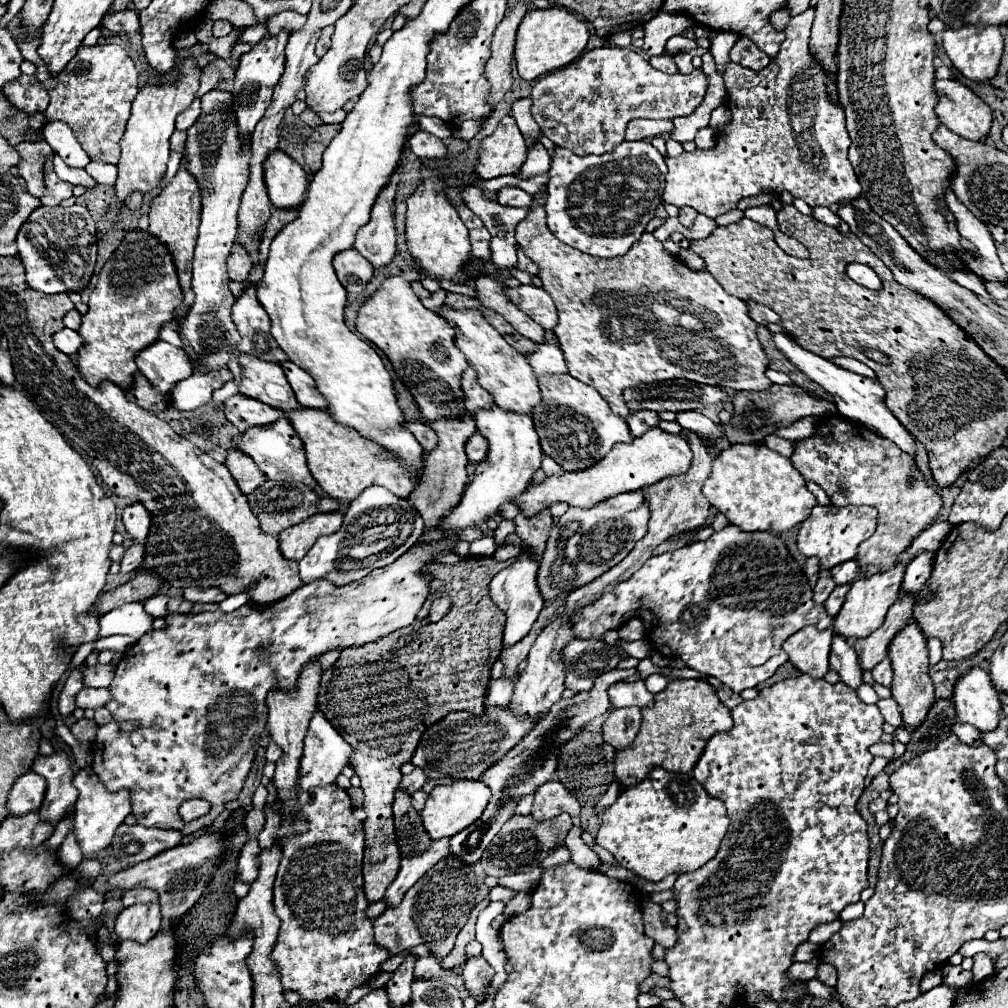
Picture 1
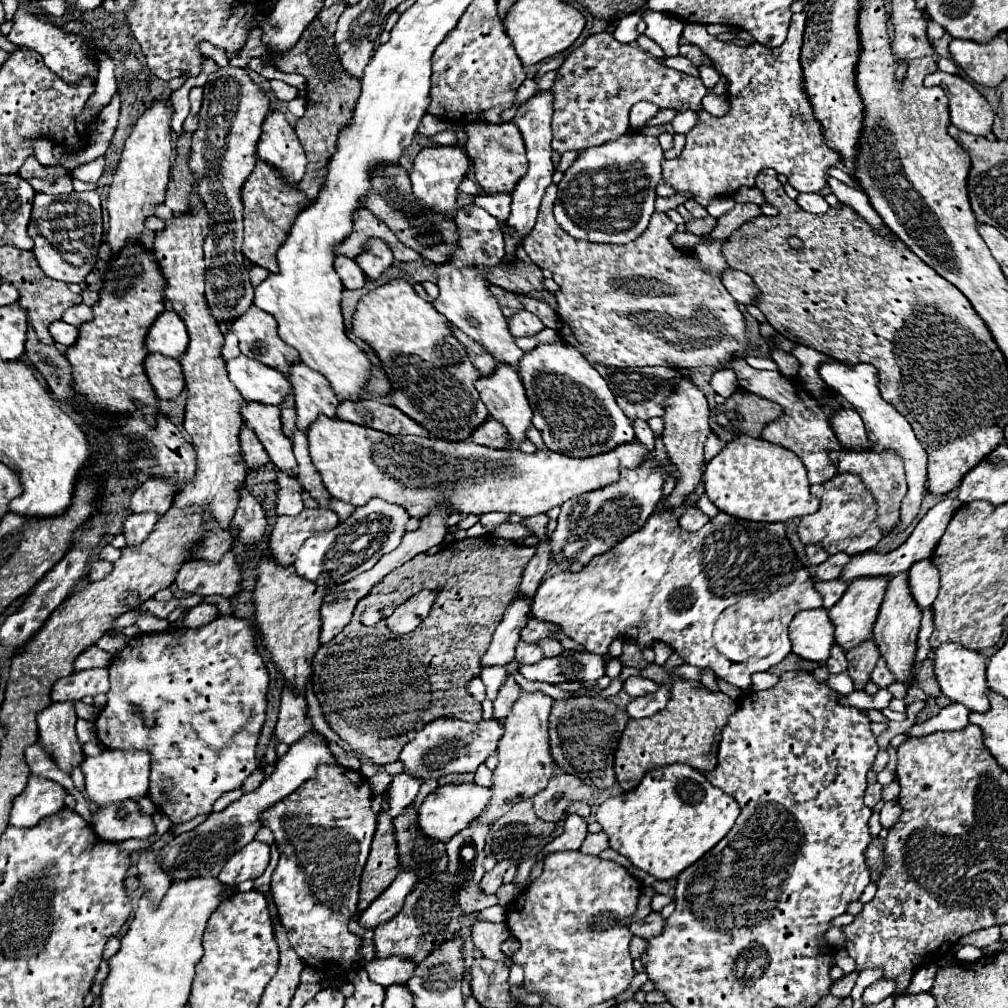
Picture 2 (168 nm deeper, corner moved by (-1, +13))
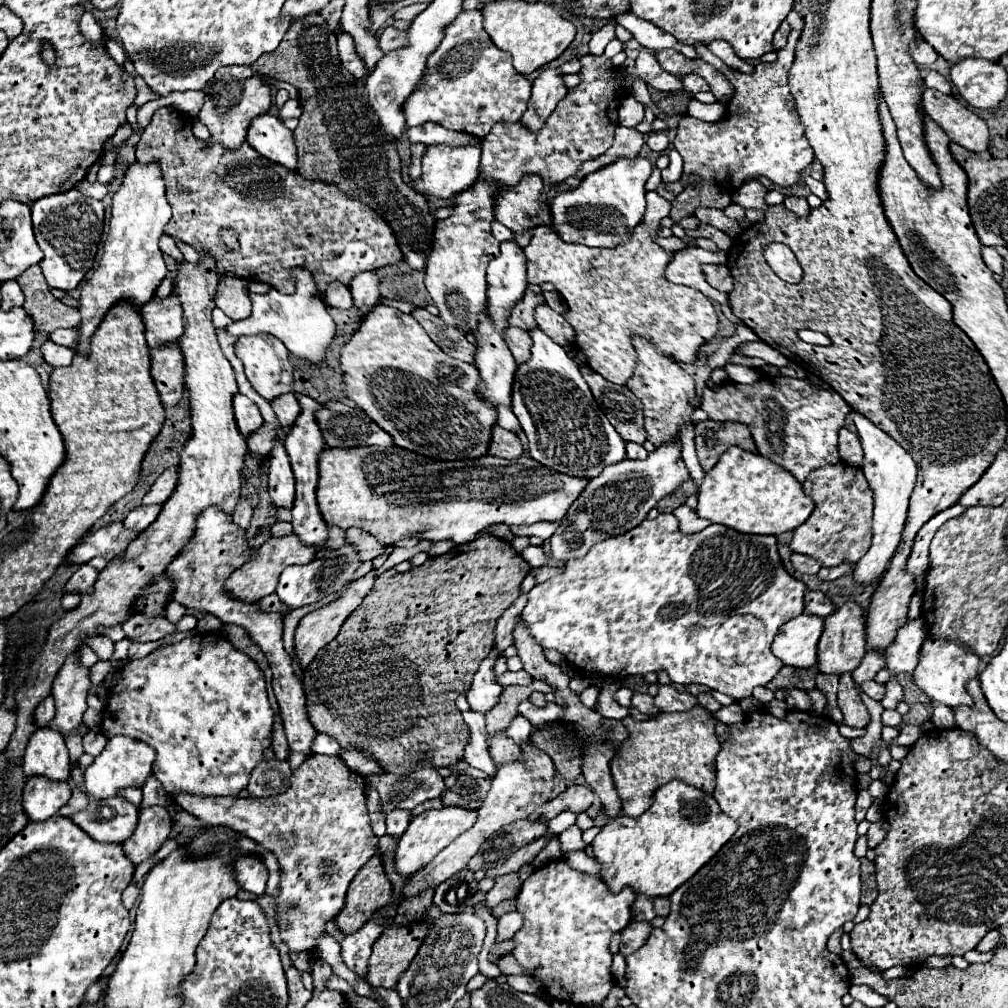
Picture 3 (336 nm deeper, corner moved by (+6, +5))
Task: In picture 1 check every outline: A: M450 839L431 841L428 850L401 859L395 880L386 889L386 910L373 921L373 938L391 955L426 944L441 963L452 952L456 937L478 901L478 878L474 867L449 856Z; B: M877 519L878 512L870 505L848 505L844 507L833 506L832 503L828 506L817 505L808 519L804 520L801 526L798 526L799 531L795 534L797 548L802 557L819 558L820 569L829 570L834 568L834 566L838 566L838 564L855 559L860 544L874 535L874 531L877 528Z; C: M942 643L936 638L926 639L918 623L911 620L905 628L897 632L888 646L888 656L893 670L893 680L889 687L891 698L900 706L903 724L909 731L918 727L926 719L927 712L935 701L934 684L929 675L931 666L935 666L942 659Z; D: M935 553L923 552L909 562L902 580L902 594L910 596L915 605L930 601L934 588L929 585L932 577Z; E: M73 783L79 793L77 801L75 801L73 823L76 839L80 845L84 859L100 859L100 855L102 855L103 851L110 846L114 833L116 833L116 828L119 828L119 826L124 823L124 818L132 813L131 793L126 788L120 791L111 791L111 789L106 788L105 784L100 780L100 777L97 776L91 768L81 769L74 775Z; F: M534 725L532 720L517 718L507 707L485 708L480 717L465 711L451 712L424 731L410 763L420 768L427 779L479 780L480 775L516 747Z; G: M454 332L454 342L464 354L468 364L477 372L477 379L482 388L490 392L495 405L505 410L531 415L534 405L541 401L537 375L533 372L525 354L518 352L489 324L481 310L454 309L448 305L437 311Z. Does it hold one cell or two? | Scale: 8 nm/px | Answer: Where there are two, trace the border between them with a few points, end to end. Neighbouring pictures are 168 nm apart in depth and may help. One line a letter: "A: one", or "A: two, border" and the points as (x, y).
A: two, border (448, 854), (435, 864), (402, 897), (395, 907), (386, 909)
B: one
C: two, border (927, 639), (927, 660), (931, 665)
D: one
E: one
F: one
G: one

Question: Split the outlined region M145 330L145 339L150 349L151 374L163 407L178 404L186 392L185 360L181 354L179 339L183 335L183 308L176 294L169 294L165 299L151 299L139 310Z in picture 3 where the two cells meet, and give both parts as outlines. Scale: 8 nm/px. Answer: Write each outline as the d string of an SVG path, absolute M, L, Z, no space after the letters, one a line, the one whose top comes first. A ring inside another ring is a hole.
M176 294L165 299L151 299L139 310L150 350L179 342L184 332L183 308Z
M179 342L150 350L151 374L163 407L178 404L186 392L185 360Z

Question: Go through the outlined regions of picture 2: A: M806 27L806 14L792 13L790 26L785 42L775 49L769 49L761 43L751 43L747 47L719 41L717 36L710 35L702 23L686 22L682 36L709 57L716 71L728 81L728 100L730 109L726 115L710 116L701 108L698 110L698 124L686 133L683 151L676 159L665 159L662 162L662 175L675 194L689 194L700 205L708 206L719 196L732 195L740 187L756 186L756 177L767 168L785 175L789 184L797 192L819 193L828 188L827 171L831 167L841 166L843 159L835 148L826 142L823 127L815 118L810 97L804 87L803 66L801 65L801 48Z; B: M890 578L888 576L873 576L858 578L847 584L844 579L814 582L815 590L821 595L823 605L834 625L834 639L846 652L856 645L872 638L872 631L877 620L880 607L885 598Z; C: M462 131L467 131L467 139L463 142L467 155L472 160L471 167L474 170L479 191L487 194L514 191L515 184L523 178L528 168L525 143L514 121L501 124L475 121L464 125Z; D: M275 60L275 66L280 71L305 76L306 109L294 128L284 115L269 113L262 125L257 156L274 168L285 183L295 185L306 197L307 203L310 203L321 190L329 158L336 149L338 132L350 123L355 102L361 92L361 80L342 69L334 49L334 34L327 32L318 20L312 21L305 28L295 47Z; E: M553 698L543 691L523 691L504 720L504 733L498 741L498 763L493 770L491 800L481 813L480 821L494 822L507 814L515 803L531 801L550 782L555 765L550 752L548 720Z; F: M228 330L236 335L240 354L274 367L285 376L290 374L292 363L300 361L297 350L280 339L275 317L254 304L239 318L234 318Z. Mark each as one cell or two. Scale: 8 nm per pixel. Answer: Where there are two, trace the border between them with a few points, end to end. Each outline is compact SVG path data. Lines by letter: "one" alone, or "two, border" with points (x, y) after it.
A: one
B: two, border (848, 584), (839, 598), (828, 612)
C: one
D: two, border (294, 128), (306, 158), (304, 174), (294, 184)
E: one
F: one

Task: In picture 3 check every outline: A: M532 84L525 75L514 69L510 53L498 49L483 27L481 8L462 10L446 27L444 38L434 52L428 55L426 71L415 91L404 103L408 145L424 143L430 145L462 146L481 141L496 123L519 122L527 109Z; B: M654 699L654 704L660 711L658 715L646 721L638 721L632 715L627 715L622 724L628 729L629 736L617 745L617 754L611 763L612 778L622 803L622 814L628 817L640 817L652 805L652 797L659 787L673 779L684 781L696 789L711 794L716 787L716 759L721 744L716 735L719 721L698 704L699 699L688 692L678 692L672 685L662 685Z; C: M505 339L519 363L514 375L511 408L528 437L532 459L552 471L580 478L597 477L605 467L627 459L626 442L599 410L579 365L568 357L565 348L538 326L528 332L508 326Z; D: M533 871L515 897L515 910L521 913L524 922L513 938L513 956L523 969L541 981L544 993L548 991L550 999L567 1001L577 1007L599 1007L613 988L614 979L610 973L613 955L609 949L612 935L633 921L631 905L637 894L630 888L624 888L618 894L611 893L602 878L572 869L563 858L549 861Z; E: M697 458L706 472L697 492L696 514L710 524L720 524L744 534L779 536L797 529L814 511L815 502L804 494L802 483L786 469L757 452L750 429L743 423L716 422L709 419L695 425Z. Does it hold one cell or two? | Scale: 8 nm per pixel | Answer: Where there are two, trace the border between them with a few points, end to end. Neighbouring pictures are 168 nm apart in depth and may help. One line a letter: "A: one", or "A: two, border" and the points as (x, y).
A: two, border (406, 129), (410, 126), (431, 121), (451, 130), (467, 132), (476, 140)
B: two, border (698, 704), (688, 710), (660, 712)
C: two, border (528, 332), (531, 340), (530, 356), (519, 364)
D: one
E: two, border (756, 452), (749, 452), (740, 446), (729, 447), (706, 472)

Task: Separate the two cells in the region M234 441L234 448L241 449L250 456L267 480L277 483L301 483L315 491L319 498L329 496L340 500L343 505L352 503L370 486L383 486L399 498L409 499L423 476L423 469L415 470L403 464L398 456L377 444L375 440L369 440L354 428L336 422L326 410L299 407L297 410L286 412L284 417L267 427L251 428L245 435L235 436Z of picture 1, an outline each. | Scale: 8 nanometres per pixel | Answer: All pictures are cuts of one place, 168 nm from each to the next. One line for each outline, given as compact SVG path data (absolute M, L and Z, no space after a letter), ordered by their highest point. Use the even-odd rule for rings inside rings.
M299 407L285 415L302 440L306 463L313 479L327 496L340 500L343 505L352 503L370 486L383 486L399 498L409 499L423 476L423 469L415 470L403 464L398 456L375 440L369 440L354 428L336 422L326 410Z
M286 415L267 427L251 428L246 431L245 435L235 436L234 441L234 448L241 449L247 456L250 456L267 480L277 483L301 483L315 491L319 498L326 498L326 492L313 479L308 468L302 440Z

